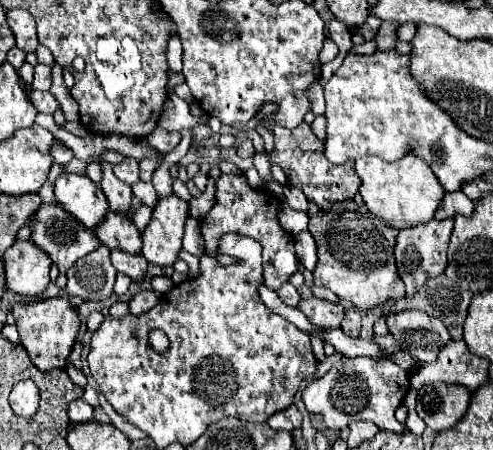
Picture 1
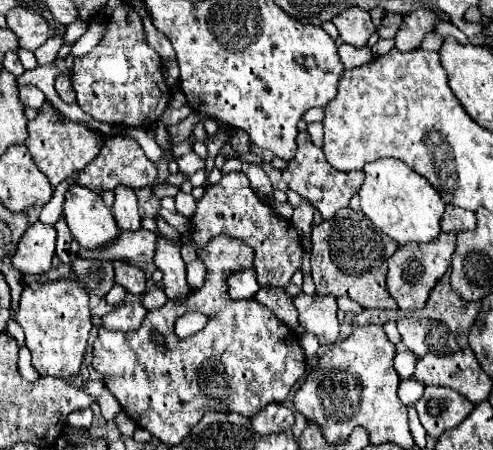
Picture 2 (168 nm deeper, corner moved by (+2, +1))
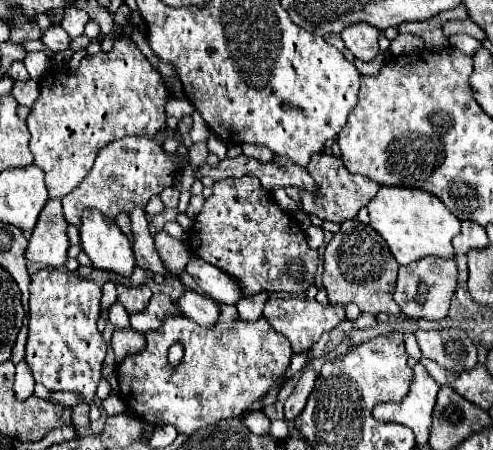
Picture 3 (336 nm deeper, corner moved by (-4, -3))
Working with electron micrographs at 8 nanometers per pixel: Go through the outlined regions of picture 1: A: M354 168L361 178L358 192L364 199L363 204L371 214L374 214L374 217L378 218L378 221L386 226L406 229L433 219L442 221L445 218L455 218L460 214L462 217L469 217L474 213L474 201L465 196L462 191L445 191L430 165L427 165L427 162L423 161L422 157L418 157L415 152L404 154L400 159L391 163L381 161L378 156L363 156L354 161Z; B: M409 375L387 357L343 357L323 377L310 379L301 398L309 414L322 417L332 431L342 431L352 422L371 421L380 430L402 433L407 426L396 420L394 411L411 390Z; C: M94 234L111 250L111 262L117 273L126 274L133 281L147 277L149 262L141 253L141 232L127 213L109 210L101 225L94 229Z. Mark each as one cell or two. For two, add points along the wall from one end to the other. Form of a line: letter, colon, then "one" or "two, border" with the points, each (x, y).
A: two, border (445, 191), (433, 213), (434, 218)
B: one
C: two, border (111, 251), (118, 248), (129, 253), (140, 253)

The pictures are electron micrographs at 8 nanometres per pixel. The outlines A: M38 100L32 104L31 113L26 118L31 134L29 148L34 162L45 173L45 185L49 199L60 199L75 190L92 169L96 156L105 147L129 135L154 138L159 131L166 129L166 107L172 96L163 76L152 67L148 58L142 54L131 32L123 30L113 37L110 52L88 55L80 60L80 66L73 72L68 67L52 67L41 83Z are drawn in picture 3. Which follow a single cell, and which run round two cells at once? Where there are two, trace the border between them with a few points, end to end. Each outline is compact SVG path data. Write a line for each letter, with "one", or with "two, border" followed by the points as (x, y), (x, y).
A: one

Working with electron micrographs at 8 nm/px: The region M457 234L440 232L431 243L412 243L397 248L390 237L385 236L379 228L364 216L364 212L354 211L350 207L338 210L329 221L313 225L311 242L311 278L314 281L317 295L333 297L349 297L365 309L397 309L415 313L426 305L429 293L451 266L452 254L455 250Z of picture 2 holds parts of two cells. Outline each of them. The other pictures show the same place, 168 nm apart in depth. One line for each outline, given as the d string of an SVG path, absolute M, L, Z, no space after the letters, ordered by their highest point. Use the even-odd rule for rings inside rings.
M350 207L338 210L329 221L313 225L311 242L311 278L317 295L349 297L365 309L397 309L396 301L387 291L388 260L397 245L364 216Z
M440 232L437 239L431 243L412 243L399 247L388 260L386 279L387 291L403 312L415 313L426 305L429 293L451 266L452 254L455 250L457 234Z

